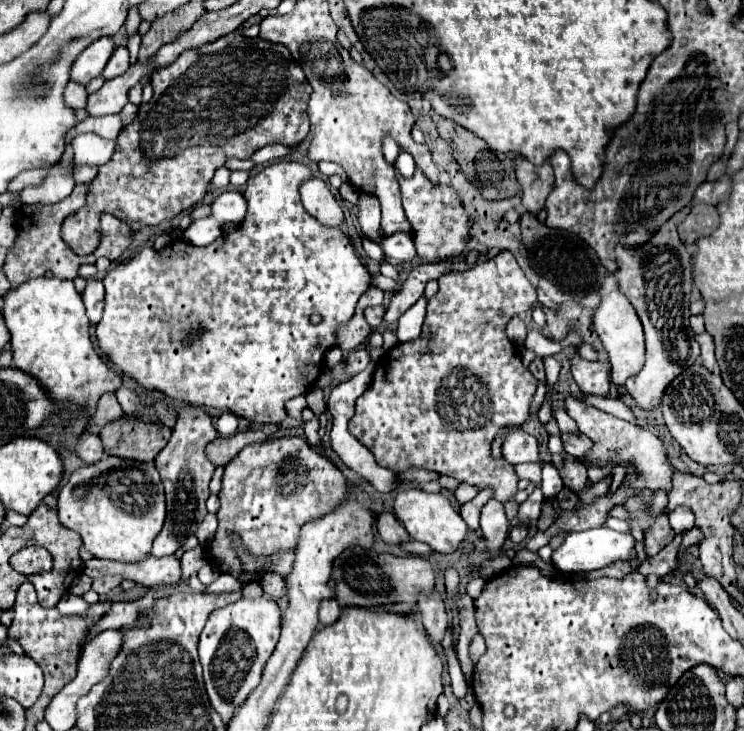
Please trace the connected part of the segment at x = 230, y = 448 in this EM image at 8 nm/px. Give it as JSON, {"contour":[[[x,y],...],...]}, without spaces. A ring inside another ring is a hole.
{"contour":[[[248,430],[238,432],[228,438],[216,438],[206,446],[206,456],[212,460],[214,466],[226,466],[244,446],[266,442],[268,436],[262,430]]]}

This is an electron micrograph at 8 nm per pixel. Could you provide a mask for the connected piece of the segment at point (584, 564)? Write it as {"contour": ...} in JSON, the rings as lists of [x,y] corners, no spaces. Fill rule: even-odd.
{"contour":[[[606,526],[592,528],[586,532],[570,532],[566,534],[564,542],[552,552],[552,566],[566,574],[578,574],[578,572],[592,572],[600,570],[614,560],[630,560],[630,550],[634,548],[634,538],[630,534],[614,532]]]}

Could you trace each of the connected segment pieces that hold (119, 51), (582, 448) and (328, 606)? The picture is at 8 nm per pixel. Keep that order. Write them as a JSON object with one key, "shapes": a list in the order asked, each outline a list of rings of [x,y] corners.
{"shapes":[[[[120,46],[120,48],[116,48],[116,52],[112,54],[112,58],[108,60],[108,64],[106,64],[106,68],[104,68],[102,74],[104,74],[106,80],[112,80],[112,78],[116,78],[116,76],[122,76],[128,68],[130,68],[128,48]]],[[[560,432],[560,438],[562,438],[566,454],[570,456],[582,456],[584,452],[590,450],[590,440],[586,440],[586,436],[582,436],[580,432],[574,432],[574,434]]],[[[326,600],[320,604],[320,624],[322,626],[328,626],[328,624],[334,624],[338,618],[340,618],[340,612],[342,608],[338,606],[336,600]]]]}

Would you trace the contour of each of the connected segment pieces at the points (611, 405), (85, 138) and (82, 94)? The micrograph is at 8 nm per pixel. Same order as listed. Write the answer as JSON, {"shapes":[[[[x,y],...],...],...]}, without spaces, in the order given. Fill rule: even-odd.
{"shapes":[[[[584,394],[582,398],[586,400],[586,404],[592,404],[594,408],[598,408],[598,410],[602,410],[602,412],[608,412],[608,414],[618,416],[618,418],[628,420],[628,422],[636,422],[632,410],[630,410],[622,400],[616,400],[616,398],[602,398],[602,396],[592,396],[592,394]]],[[[94,132],[78,134],[74,138],[74,162],[76,166],[102,166],[110,160],[116,148],[116,140],[104,140]]],[[[70,80],[68,86],[66,86],[66,92],[64,92],[64,98],[66,98],[66,104],[70,104],[74,110],[86,108],[88,90],[86,90],[86,86],[82,86],[82,84]]]]}

